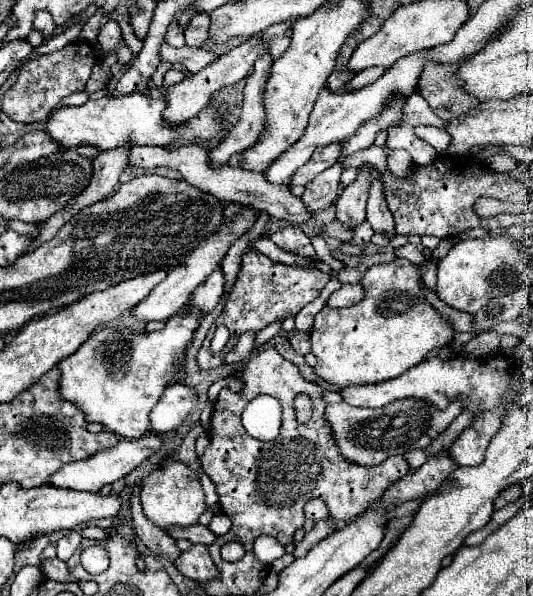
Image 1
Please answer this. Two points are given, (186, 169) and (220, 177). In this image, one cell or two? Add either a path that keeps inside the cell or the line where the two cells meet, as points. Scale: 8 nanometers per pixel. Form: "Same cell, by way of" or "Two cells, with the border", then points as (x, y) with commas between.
Same cell, by way of (203, 174)

